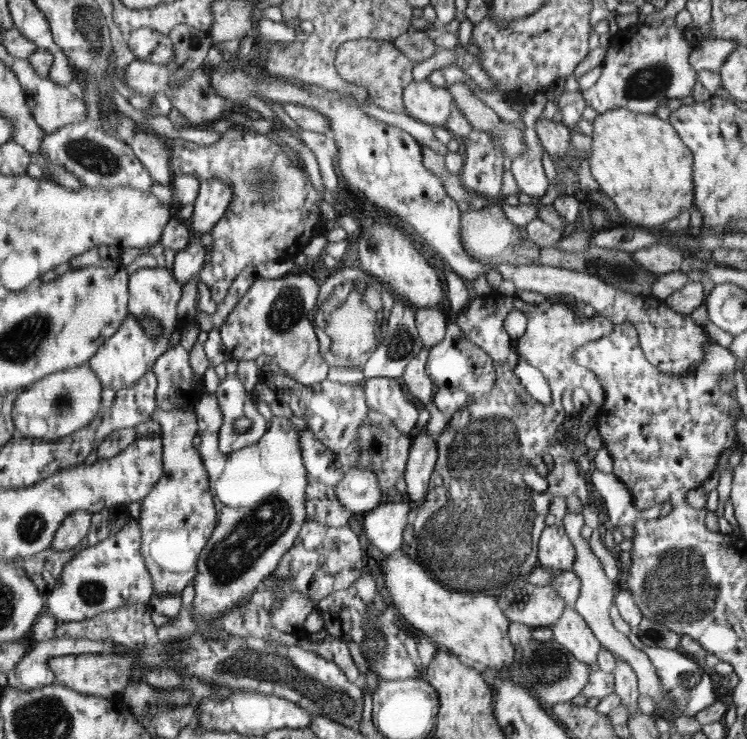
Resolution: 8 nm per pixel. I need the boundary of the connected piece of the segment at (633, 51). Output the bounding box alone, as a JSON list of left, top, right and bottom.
[582,22,697,114]

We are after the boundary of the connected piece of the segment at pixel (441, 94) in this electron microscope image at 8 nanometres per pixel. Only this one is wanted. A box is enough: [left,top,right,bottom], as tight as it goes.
[404,78,453,127]

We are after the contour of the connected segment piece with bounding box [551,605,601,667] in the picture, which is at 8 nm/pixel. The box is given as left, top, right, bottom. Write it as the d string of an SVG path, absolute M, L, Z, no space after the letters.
M573 605L566 606L565 613L551 627L551 630L553 640L566 648L582 664L590 667L597 662L598 652L601 649L600 640L593 633L585 618L574 610Z

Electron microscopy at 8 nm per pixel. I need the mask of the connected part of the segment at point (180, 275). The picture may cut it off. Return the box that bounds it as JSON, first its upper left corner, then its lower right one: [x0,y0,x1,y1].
[173,237,206,285]

